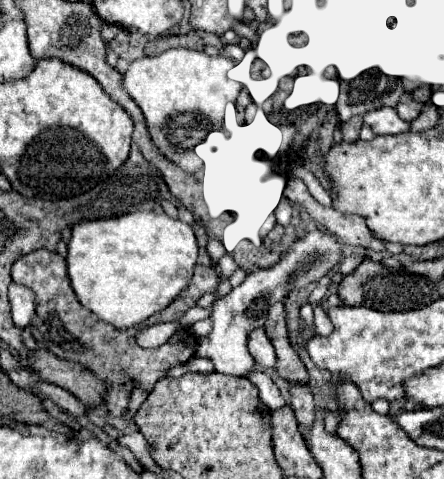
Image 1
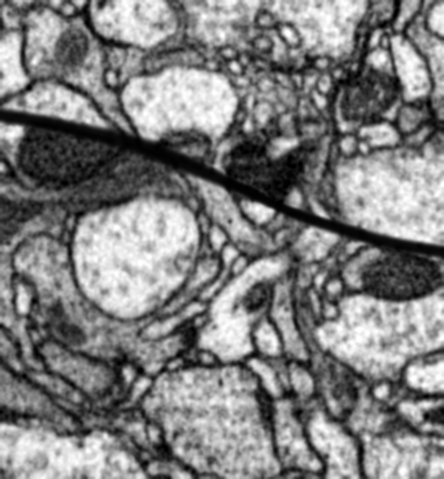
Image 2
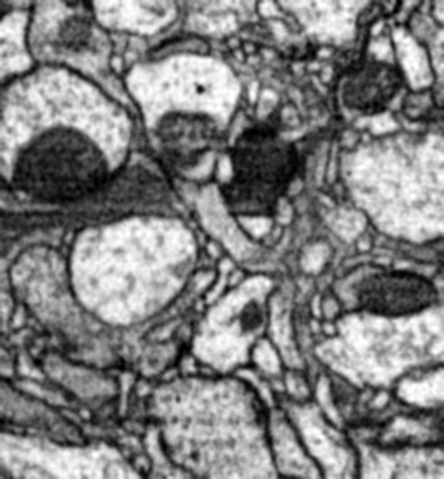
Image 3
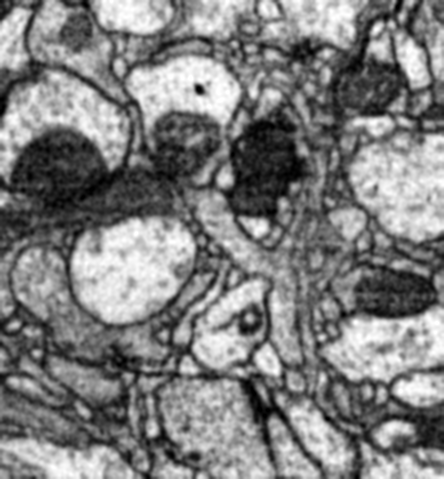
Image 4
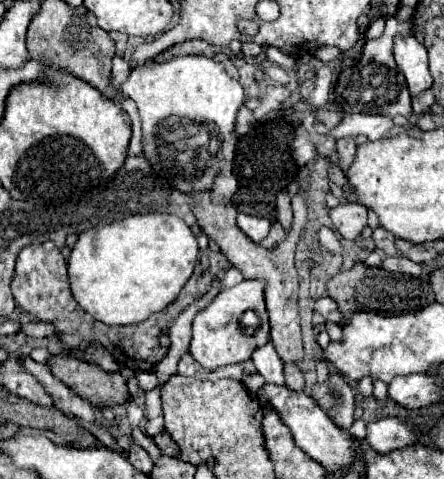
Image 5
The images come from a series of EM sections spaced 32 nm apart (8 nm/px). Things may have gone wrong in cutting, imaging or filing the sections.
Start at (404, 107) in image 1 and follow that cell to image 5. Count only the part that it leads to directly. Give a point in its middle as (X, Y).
(420, 104)

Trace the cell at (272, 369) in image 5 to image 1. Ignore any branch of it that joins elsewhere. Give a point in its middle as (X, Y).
(263, 352)

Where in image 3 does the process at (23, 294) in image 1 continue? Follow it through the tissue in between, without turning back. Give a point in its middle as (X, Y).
(19, 321)

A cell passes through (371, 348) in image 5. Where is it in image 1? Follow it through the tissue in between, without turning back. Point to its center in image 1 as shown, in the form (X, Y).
(380, 351)

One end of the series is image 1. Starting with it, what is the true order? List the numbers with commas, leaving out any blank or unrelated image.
1, 2, 3, 4, 5

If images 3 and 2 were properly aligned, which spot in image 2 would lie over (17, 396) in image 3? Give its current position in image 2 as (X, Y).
(19, 387)

